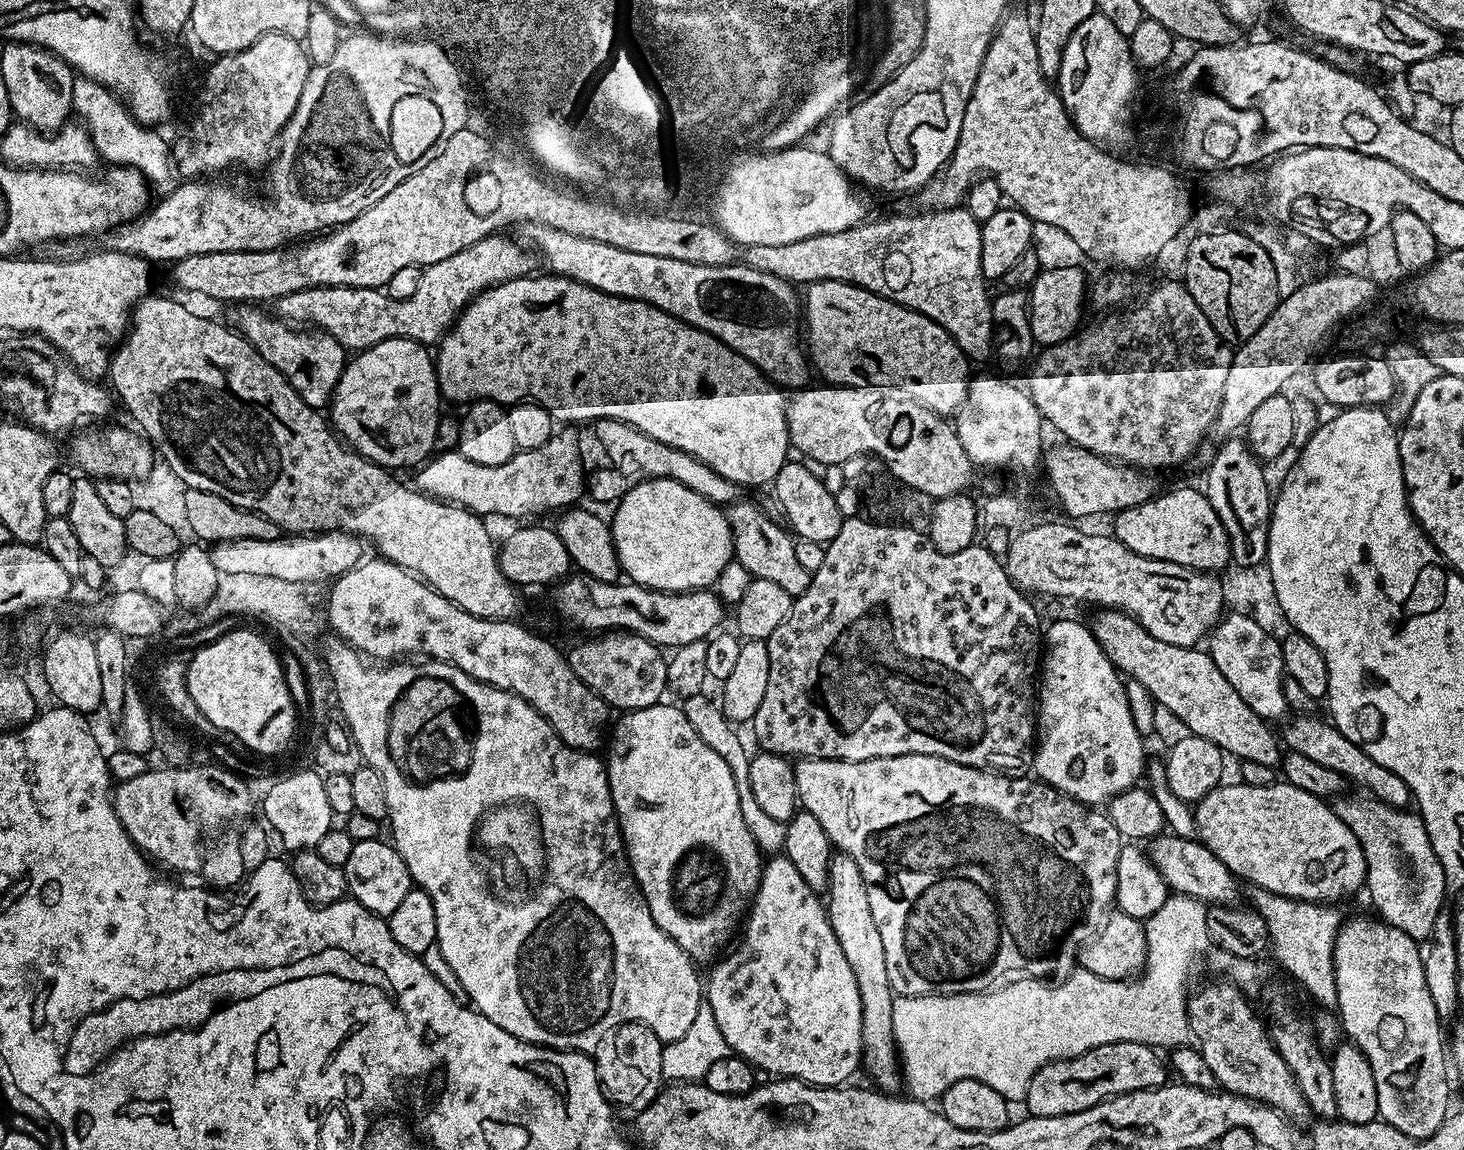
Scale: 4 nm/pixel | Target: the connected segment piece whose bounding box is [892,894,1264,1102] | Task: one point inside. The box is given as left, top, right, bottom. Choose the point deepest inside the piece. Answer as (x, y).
(1047, 1021)

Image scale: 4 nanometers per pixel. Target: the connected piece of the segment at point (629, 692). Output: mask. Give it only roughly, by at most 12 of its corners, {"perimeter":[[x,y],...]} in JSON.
{"perimeter":[[609,630],[567,649],[609,709],[661,703],[660,645]]}

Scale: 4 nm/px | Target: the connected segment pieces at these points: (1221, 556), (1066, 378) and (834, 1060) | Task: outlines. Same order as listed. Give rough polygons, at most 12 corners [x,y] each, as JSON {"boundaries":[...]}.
{"boundaries":[[[1196,488],[1115,513],[1134,554],[1199,572],[1229,567],[1230,542]],[[1179,279],[1031,361],[1067,443],[1160,474],[1233,349]],[[763,865],[706,976],[731,1051],[844,1086],[858,982],[817,893]]]}

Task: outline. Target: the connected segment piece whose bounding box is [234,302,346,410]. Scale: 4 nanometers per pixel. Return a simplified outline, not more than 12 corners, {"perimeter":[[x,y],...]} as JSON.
{"perimeter":[[263,307],[235,309],[235,331],[311,408],[331,401],[346,349]]}

